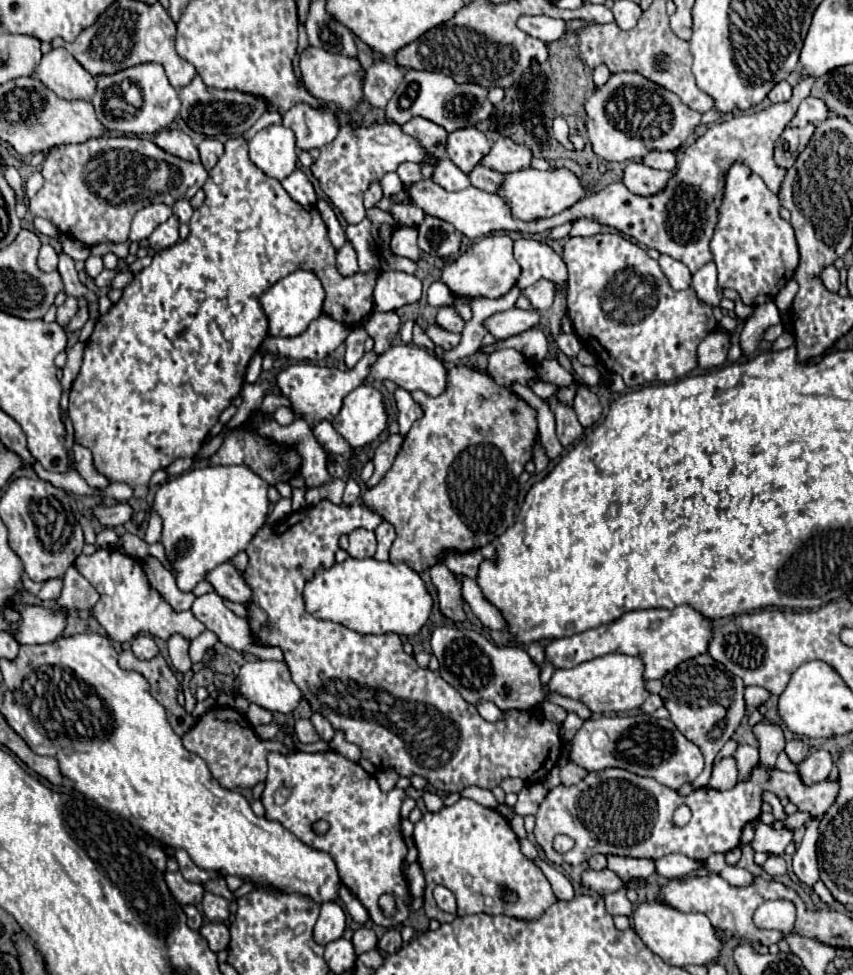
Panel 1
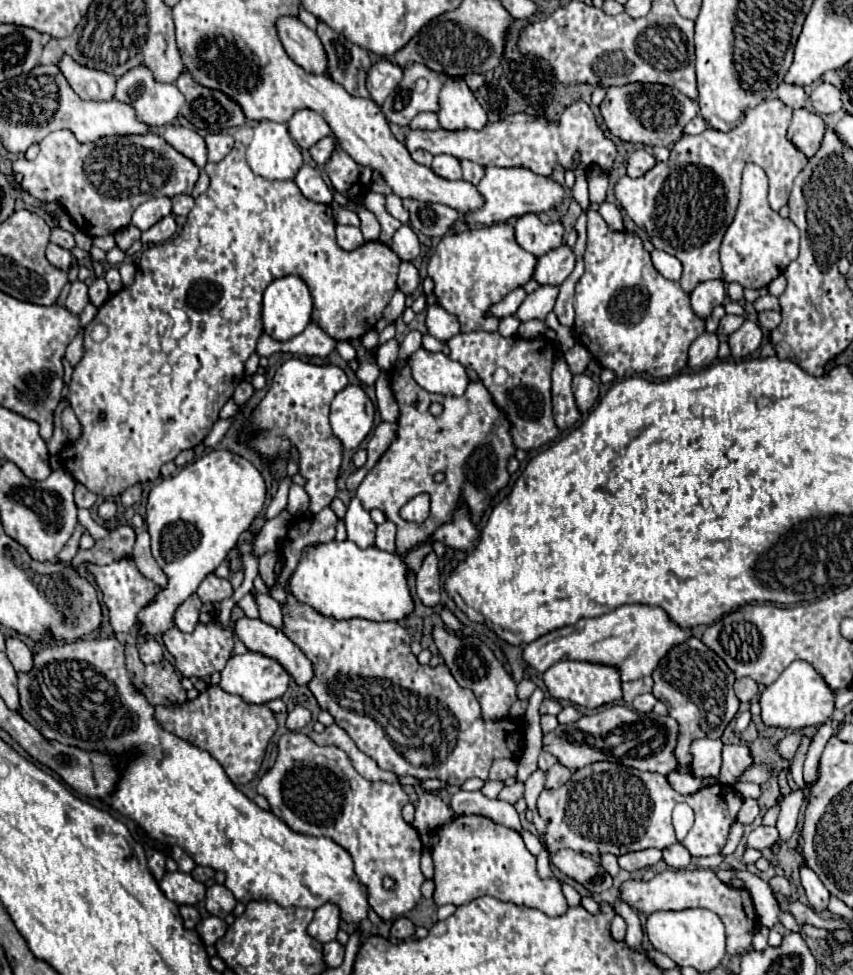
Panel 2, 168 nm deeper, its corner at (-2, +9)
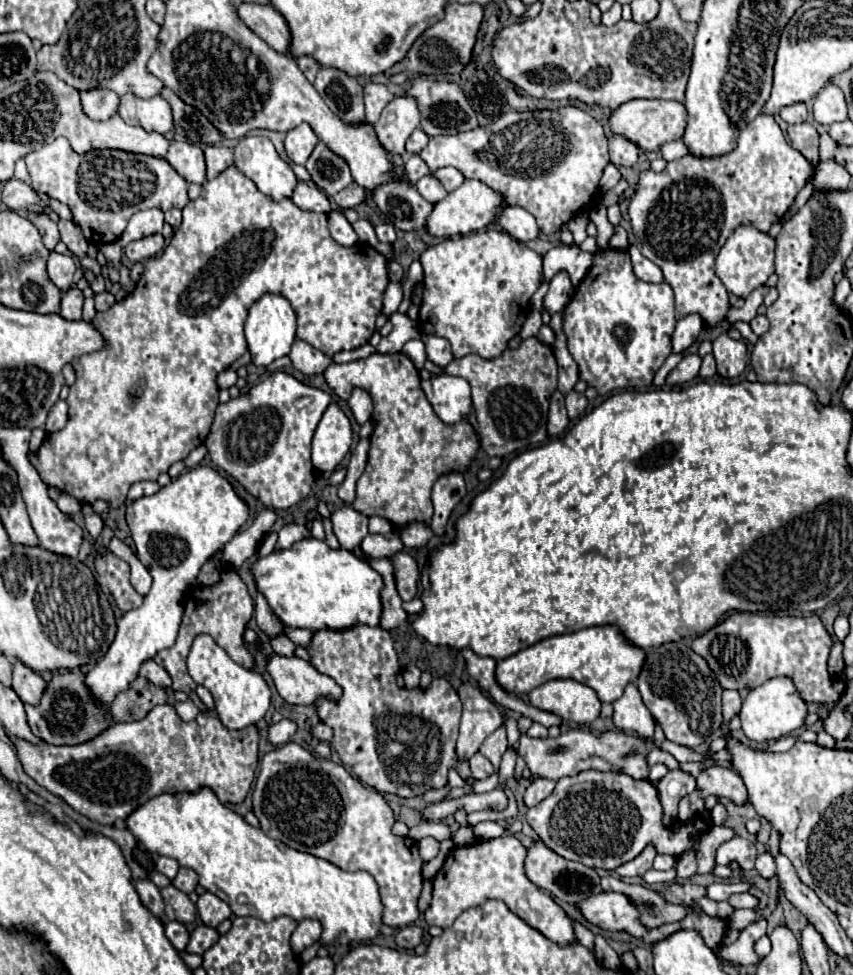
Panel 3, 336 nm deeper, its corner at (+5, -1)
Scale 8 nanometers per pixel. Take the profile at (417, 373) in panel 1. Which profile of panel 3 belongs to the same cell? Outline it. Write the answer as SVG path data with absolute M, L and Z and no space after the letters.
M431 376L421 380L421 388L431 402L435 414L445 424L455 424L467 418L471 410L471 392L465 378L459 376Z

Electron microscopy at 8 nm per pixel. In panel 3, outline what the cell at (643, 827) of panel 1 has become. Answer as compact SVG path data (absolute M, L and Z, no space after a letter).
M595 770L559 780L549 798L527 810L527 822L539 840L565 860L605 870L615 870L637 858L647 846L653 846L657 854L681 858L693 848L695 838L711 828L711 820L703 814L687 822L675 820L665 824L657 788L649 780L633 780L623 772Z

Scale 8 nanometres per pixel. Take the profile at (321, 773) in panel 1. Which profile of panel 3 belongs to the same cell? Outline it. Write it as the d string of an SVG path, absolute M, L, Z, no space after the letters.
M287 742L273 748L261 760L261 770L253 788L253 812L259 818L261 828L263 832L267 832L267 836L281 840L283 844L299 852L307 852L329 860L347 872L369 872L379 886L379 896L383 902L383 924L399 930L417 920L417 898L421 894L423 884L421 858L419 854L411 852L411 848L417 842L407 836L401 838L393 834L395 814L389 808L383 794L371 786L361 784L341 764L335 764L327 758L315 758L309 750L295 742Z

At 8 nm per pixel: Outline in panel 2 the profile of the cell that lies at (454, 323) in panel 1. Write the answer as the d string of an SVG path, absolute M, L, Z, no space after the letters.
M428 306L426 326L428 326L428 332L440 342L448 342L452 336L460 332L458 320L452 314L446 314L446 310L442 310L440 306Z

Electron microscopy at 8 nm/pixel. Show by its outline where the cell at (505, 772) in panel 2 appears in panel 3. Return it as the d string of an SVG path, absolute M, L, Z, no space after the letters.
M475 754L475 756L469 760L469 764L471 764L473 778L489 778L489 776L495 772L493 764L491 764L483 754Z

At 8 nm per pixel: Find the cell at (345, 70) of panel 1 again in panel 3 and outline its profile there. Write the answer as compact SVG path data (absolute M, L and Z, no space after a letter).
M241 4L239 6L241 20L261 38L265 40L275 52L289 56L291 48L291 30L287 28L287 20L279 16L273 6L259 6L259 4Z

